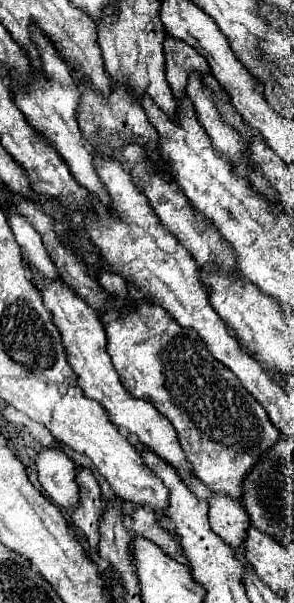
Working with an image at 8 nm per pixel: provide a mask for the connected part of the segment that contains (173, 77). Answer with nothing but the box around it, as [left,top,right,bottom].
[165,36,209,98]

